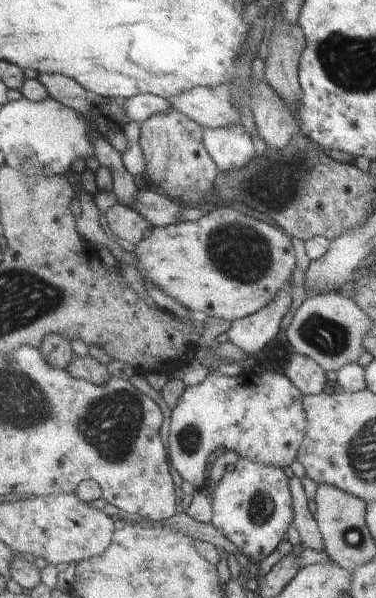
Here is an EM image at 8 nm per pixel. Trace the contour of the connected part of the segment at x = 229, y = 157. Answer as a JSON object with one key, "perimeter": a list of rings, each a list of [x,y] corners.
{"perimeter":[[[244,123],[226,128],[204,128],[204,141],[221,172],[243,169],[255,159],[255,145]]]}

